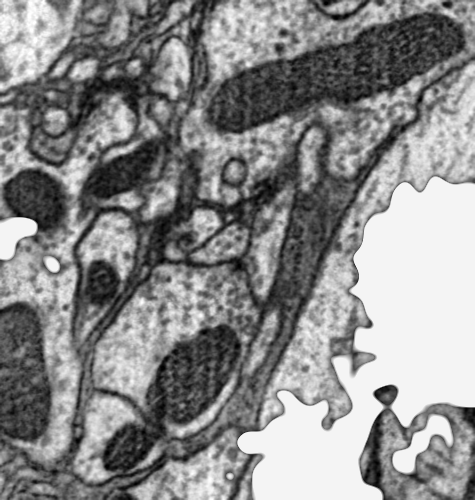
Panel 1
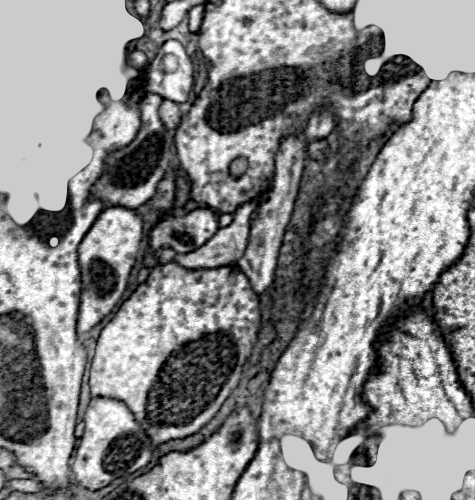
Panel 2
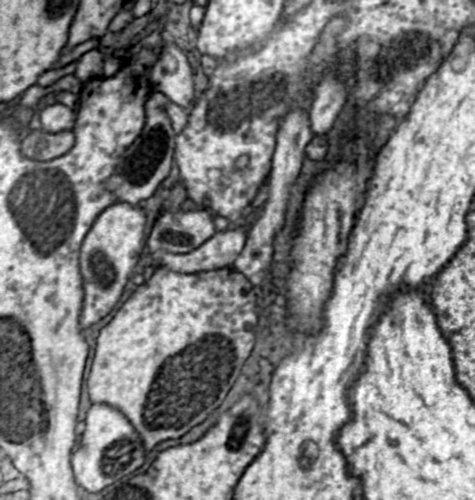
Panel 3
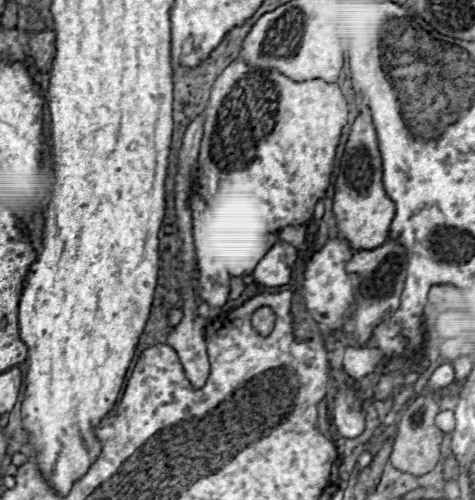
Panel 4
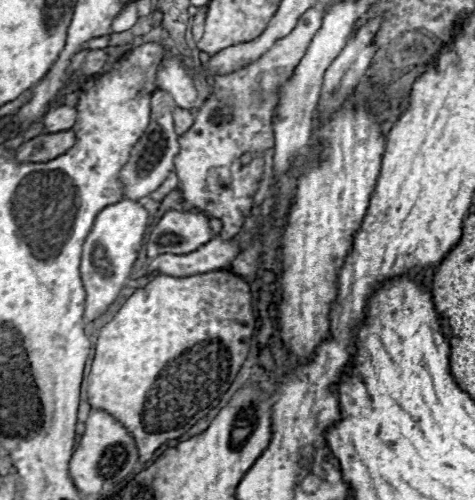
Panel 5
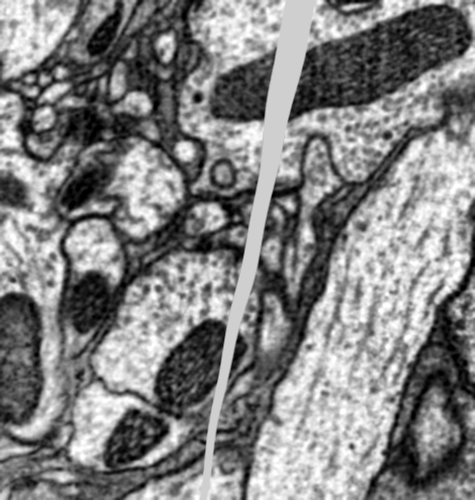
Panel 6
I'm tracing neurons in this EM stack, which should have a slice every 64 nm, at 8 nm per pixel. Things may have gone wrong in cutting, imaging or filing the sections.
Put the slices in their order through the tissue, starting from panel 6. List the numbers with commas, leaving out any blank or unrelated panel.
6, 4, 1, 2, 3, 5

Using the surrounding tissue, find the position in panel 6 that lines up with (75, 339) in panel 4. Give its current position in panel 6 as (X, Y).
(426, 211)

